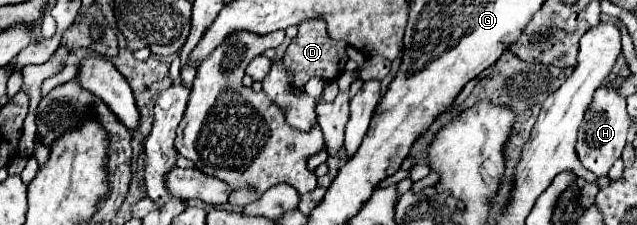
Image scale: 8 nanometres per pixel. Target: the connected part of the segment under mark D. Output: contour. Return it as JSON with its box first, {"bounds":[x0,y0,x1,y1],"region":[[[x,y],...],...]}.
{"bounds":[282,19,348,87],"region":[[[306,19],[298,25],[298,35],[288,45],[282,61],[284,61],[284,65],[288,65],[288,71],[292,71],[294,85],[304,87],[306,81],[314,75],[322,77],[324,81],[336,79],[344,71],[348,55],[346,55],[346,45],[342,45],[340,41],[330,39],[326,23],[322,19]]]}

